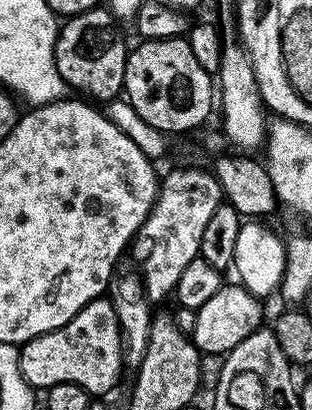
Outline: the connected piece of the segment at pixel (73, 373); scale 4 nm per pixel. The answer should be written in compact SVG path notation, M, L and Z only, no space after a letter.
M110 299L89 302L71 319L52 332L33 338L19 348L21 374L36 390L57 386L57 382L77 382L92 394L107 392L125 369L123 332L119 329L115 307Z

